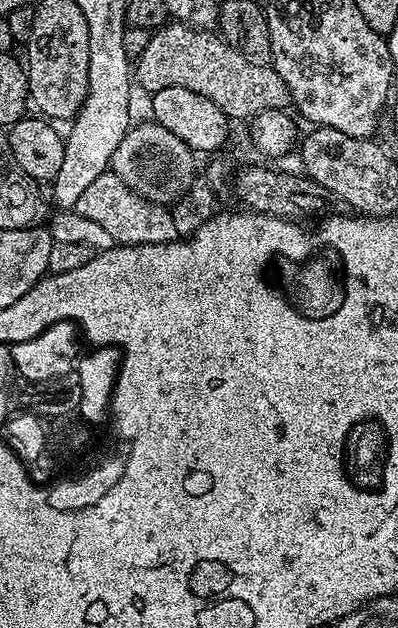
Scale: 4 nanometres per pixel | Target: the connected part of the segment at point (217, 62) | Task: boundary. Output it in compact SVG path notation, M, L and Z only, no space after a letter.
M175 21L169 22L167 25L159 28L159 30L153 34L150 45L146 45L146 49L142 49L142 53L135 56L134 79L138 84L139 90L141 87L145 93L151 93L158 89L166 89L167 87L185 87L186 89L194 89L194 93L202 93L202 97L210 97L210 101L214 101L214 105L218 105L218 109L222 109L222 113L226 113L229 120L232 121L248 118L248 120L251 120L253 117L260 115L264 111L282 111L292 103L292 94L290 93L290 89L286 87L286 81L282 81L282 77L278 77L278 73L271 65L250 61L236 47L231 47L229 43L225 43L219 34L213 33L211 30L189 27L187 23L178 23Z

